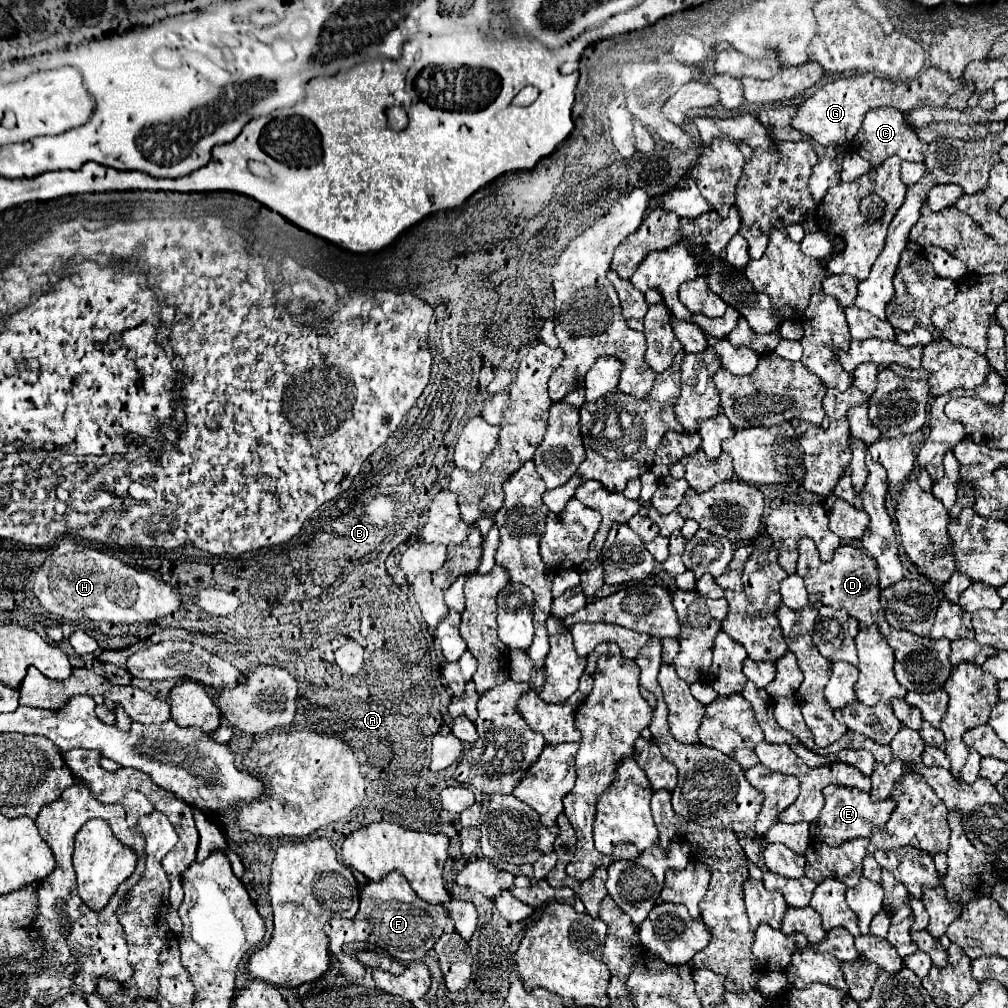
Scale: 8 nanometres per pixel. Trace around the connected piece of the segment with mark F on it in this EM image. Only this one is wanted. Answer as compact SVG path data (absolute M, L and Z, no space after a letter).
M391 872L391 876L385 876L381 882L369 882L361 888L361 906L353 919L333 918L324 930L329 936L329 950L333 954L341 952L341 946L347 942L371 942L391 952L391 956L397 960L415 962L423 958L443 934L455 932L455 926L451 924L451 918L443 906L423 902L407 880L399 876L399 872Z

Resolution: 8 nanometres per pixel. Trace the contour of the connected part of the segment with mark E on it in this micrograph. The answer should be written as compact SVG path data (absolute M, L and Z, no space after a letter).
M827 786L823 788L825 796L825 806L819 814L817 820L811 822L809 834L815 842L823 842L827 846L839 846L841 842L859 838L859 836L871 836L871 828L875 824L885 824L891 816L891 808L895 808L895 802L883 800L883 802L873 802L869 794L859 792L855 788L843 788L843 786Z

